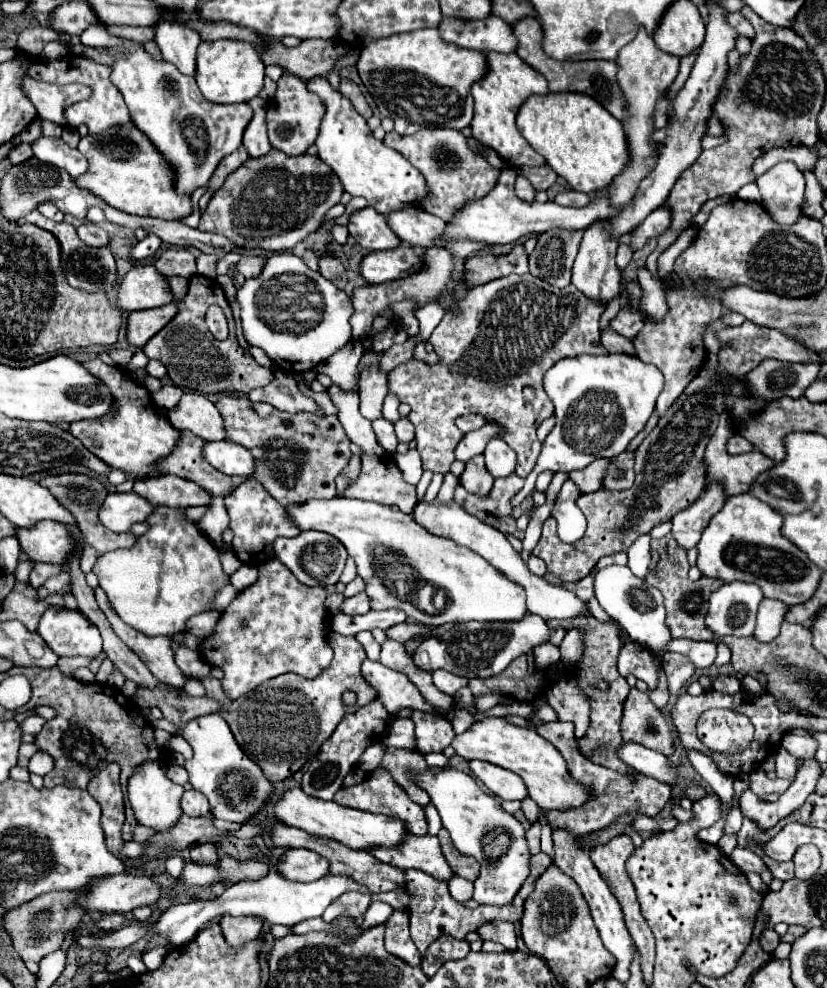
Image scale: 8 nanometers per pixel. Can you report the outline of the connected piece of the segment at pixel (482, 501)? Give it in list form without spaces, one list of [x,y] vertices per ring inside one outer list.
[[[512,473],[512,475],[504,477],[504,479],[496,479],[494,489],[488,495],[484,495],[484,497],[470,495],[462,485],[458,485],[454,501],[458,505],[462,505],[468,513],[478,517],[480,521],[496,527],[502,533],[514,533],[518,539],[522,539],[524,531],[518,531],[514,519],[510,517],[510,511],[512,511],[510,497],[514,495],[512,505],[516,507],[530,495],[526,491],[520,491],[522,485],[524,485],[524,479],[520,479],[516,473]]]

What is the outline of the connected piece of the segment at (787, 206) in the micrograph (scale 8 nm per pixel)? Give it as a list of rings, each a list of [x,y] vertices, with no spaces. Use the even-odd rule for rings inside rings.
[[[780,161],[762,177],[756,179],[762,205],[780,225],[792,225],[802,215],[800,203],[804,199],[804,175],[792,161]]]

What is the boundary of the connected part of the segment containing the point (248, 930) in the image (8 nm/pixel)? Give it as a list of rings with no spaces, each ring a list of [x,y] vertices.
[[[222,917],[220,919],[220,927],[222,927],[222,935],[226,939],[226,943],[230,943],[230,947],[238,949],[244,947],[246,943],[254,941],[262,929],[262,919],[252,919],[252,917]]]

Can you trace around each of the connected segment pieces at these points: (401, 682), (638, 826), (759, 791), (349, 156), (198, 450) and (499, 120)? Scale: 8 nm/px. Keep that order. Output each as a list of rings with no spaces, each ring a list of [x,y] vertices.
[[[364,659],[362,675],[378,691],[378,699],[384,703],[384,707],[388,709],[390,715],[396,715],[402,707],[440,715],[432,705],[426,703],[426,699],[420,695],[418,687],[404,673],[390,669],[390,667],[382,665],[380,661]]]
[[[636,817],[634,823],[630,825],[634,831],[672,831],[678,821],[672,817],[672,819],[666,819],[666,821],[658,821],[658,819],[650,819],[650,817]]]
[[[758,767],[758,771],[752,771],[750,773],[750,789],[752,789],[752,793],[758,799],[764,799],[766,795],[772,795],[772,793],[782,795],[788,787],[790,787],[790,781],[784,781],[784,779],[770,781],[760,767]]]
[[[326,77],[308,79],[306,87],[310,93],[322,97],[322,103],[326,105],[318,139],[314,143],[318,149],[318,157],[340,177],[344,189],[350,195],[364,197],[370,207],[386,215],[394,209],[402,209],[406,205],[416,203],[426,193],[426,183],[420,171],[410,165],[398,151],[388,149],[382,141],[378,141],[372,135],[366,119],[352,107],[352,103],[340,91],[332,89]]]
[[[180,431],[180,439],[174,451],[158,459],[154,467],[160,473],[172,473],[182,479],[198,483],[212,497],[226,497],[246,479],[222,475],[222,471],[218,471],[216,467],[210,467],[210,463],[206,463],[206,459],[202,457],[202,445],[204,445],[204,439],[190,435],[190,431]]]
[[[486,53],[486,73],[482,79],[478,79],[472,85],[472,97],[474,97],[474,119],[470,123],[472,135],[482,141],[484,145],[492,147],[508,167],[522,167],[522,165],[542,165],[544,159],[538,155],[530,143],[520,135],[516,129],[516,111],[530,95],[546,95],[548,83],[546,79],[532,69],[528,63],[524,63],[516,53]]]

